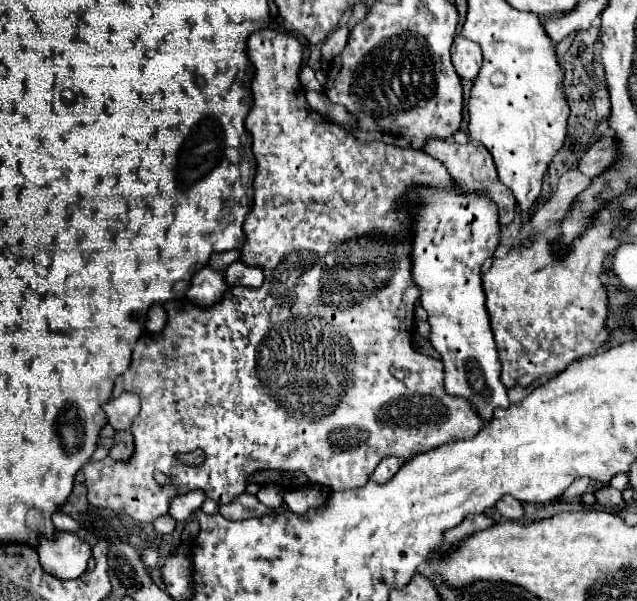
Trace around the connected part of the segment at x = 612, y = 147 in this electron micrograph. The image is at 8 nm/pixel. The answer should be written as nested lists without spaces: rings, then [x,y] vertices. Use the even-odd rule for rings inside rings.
[[[604,136],[600,140],[596,140],[582,156],[582,160],[578,162],[578,170],[588,176],[594,178],[598,174],[602,174],[612,162],[616,160],[616,142],[610,136]]]

